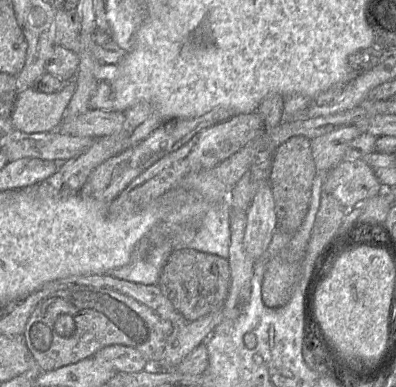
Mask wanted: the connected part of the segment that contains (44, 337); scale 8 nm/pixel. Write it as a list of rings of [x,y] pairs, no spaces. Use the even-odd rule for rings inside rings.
[[[78,285],[58,290],[42,299],[26,321],[22,340],[42,371],[52,371],[93,356],[109,345],[124,345],[141,352],[149,364],[158,363],[172,342],[174,325],[149,307],[120,292],[97,286]]]

